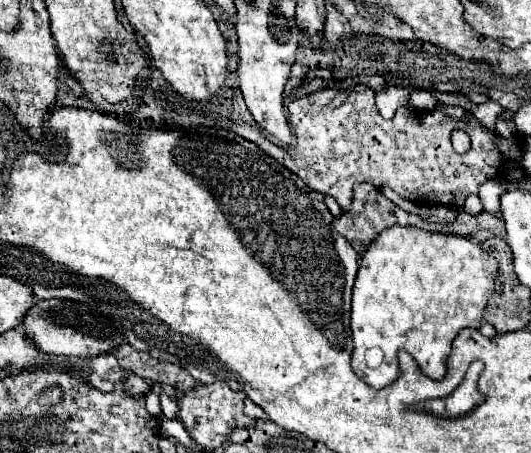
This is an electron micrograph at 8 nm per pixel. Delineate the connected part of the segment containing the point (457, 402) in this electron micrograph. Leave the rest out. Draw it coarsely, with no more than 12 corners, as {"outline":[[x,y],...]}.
{"outline":[[471,363],[465,381],[449,397],[421,407],[443,417],[461,417],[483,399],[477,377],[483,363]]}

